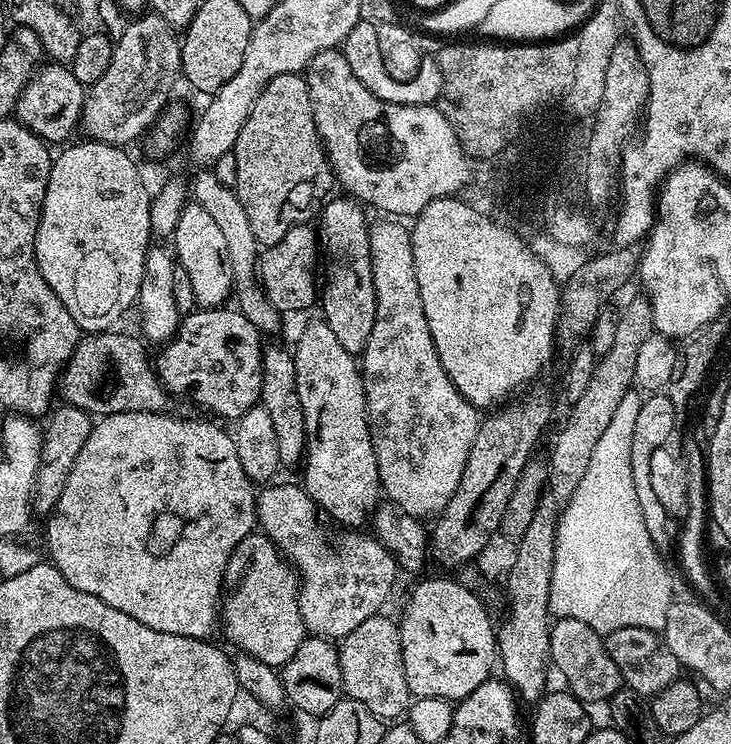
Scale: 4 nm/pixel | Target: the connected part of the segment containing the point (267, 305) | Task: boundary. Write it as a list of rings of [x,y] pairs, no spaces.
[[[200,170],[193,184],[190,184],[190,192],[195,203],[200,204],[204,210],[209,211],[209,215],[214,217],[214,222],[221,227],[222,234],[225,235],[227,258],[232,267],[232,277],[238,298],[238,310],[243,313],[261,333],[276,331],[280,326],[282,314],[266,298],[262,287],[256,281],[256,271],[260,245],[254,238],[254,232],[250,228],[250,222],[246,217],[246,212],[242,208],[240,199],[237,198],[235,191],[221,182],[216,176],[215,171]]]

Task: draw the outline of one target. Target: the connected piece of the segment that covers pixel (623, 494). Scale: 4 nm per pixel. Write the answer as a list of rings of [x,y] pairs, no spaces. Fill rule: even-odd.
[[[631,388],[622,396],[610,425],[590,454],[590,466],[582,482],[568,500],[556,526],[556,549],[550,578],[548,611],[556,618],[578,618],[595,632],[607,634],[619,628],[645,628],[659,633],[666,626],[666,612],[673,602],[672,580],[664,565],[661,549],[646,531],[642,506],[634,494],[634,474],[630,470],[630,446],[633,445],[635,421],[645,397],[639,389]]]

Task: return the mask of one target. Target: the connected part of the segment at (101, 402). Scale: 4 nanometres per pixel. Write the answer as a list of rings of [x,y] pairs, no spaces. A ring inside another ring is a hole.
[[[105,330],[85,335],[76,344],[74,354],[64,365],[58,381],[58,392],[65,405],[81,408],[93,417],[122,414],[123,412],[168,412],[170,397],[164,385],[156,377],[156,369],[150,356],[144,353],[146,344],[143,339],[123,336],[117,330]]]

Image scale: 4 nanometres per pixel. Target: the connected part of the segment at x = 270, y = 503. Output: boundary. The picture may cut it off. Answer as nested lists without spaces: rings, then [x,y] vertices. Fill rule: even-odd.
[[[299,483],[275,484],[261,487],[256,497],[259,531],[276,543],[276,549],[280,551],[281,556],[296,569],[300,581],[300,613],[307,631],[314,636],[323,636],[326,640],[339,641],[348,636],[350,630],[354,630],[354,626],[362,626],[366,618],[377,615],[383,609],[380,607],[384,604],[384,595],[396,584],[397,565],[390,562],[385,565],[386,571],[370,570],[369,564],[364,560],[380,562],[380,542],[376,538],[366,540],[356,534],[353,535],[356,536],[353,540],[344,540],[333,548],[327,548],[319,530],[316,529],[316,516],[318,517],[316,503],[308,497],[308,493]]]

